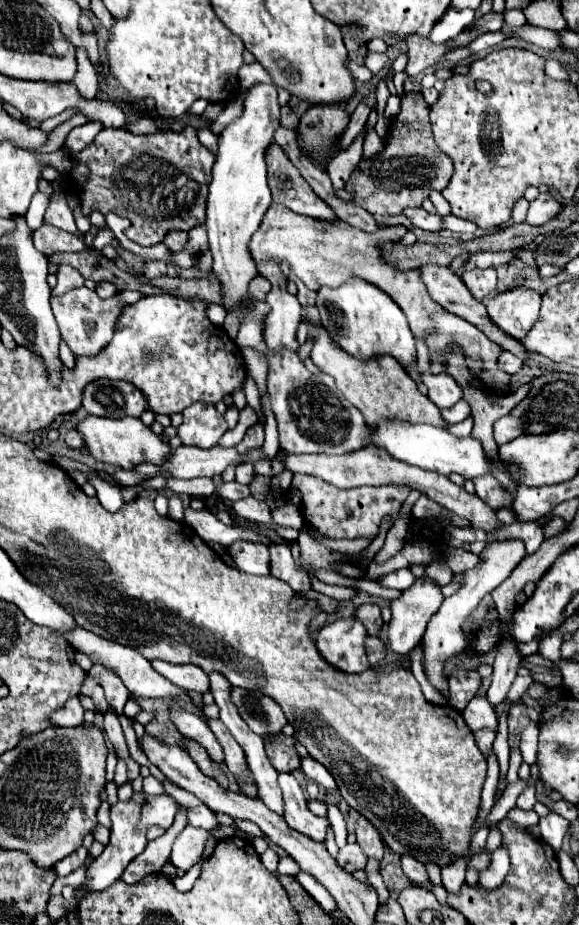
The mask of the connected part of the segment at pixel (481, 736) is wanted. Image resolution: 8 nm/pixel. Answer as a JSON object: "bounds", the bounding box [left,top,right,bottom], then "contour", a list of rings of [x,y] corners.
{"bounds":[474,728,496,759],"contour":[[[483,728],[474,733],[476,743],[482,754],[487,759],[488,752],[492,749],[493,742],[496,738],[496,732],[488,728]]]}

